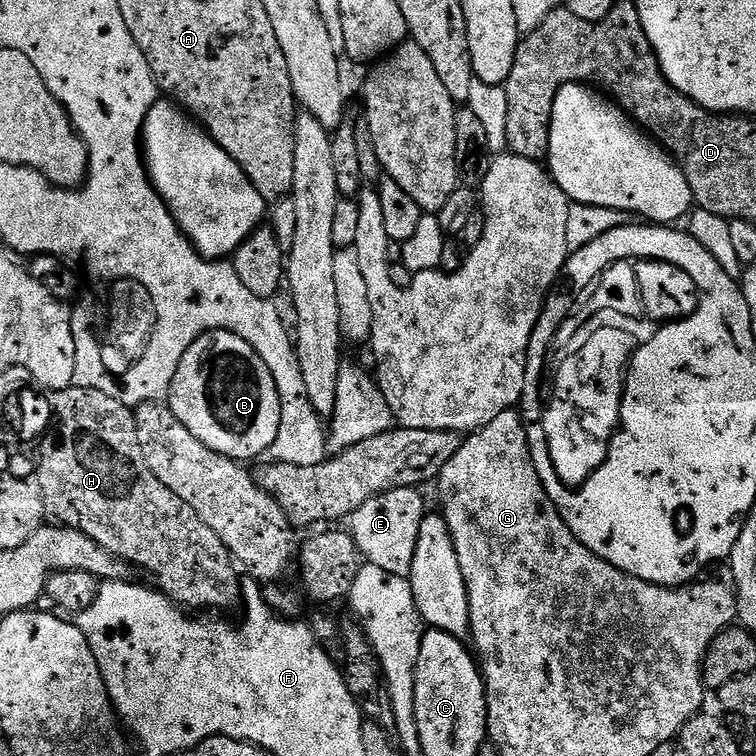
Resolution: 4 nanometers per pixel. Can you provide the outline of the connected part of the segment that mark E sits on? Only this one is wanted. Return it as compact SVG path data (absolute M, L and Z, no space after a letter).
M399 487L386 491L364 502L349 517L349 532L355 538L355 544L361 557L374 568L389 571L398 577L407 579L412 573L414 550L417 549L418 530L426 515L424 500L419 489Z

